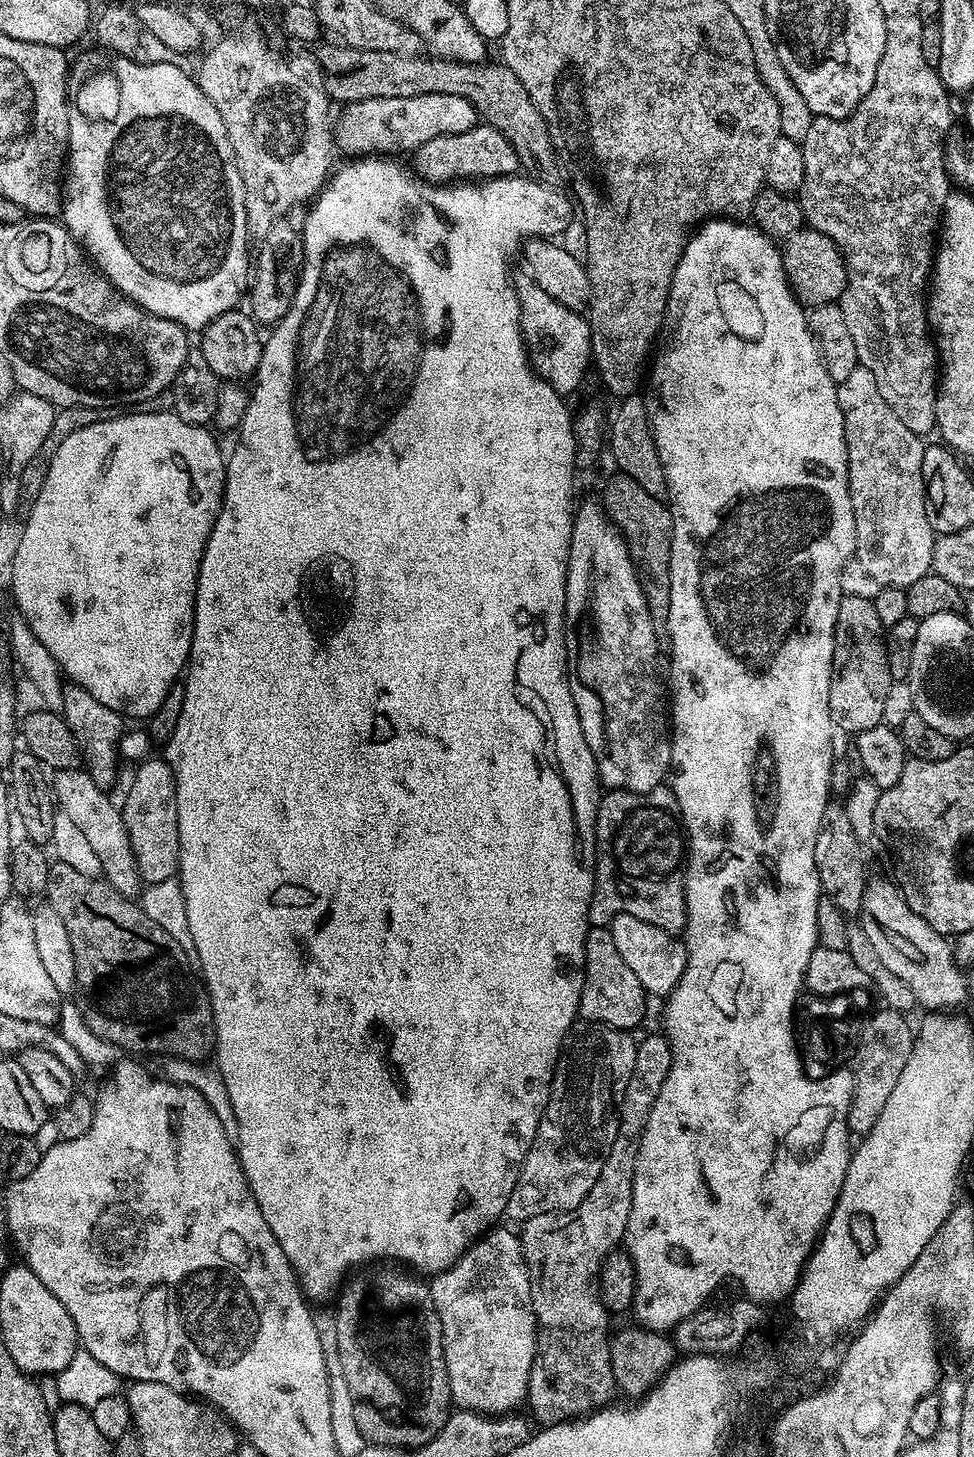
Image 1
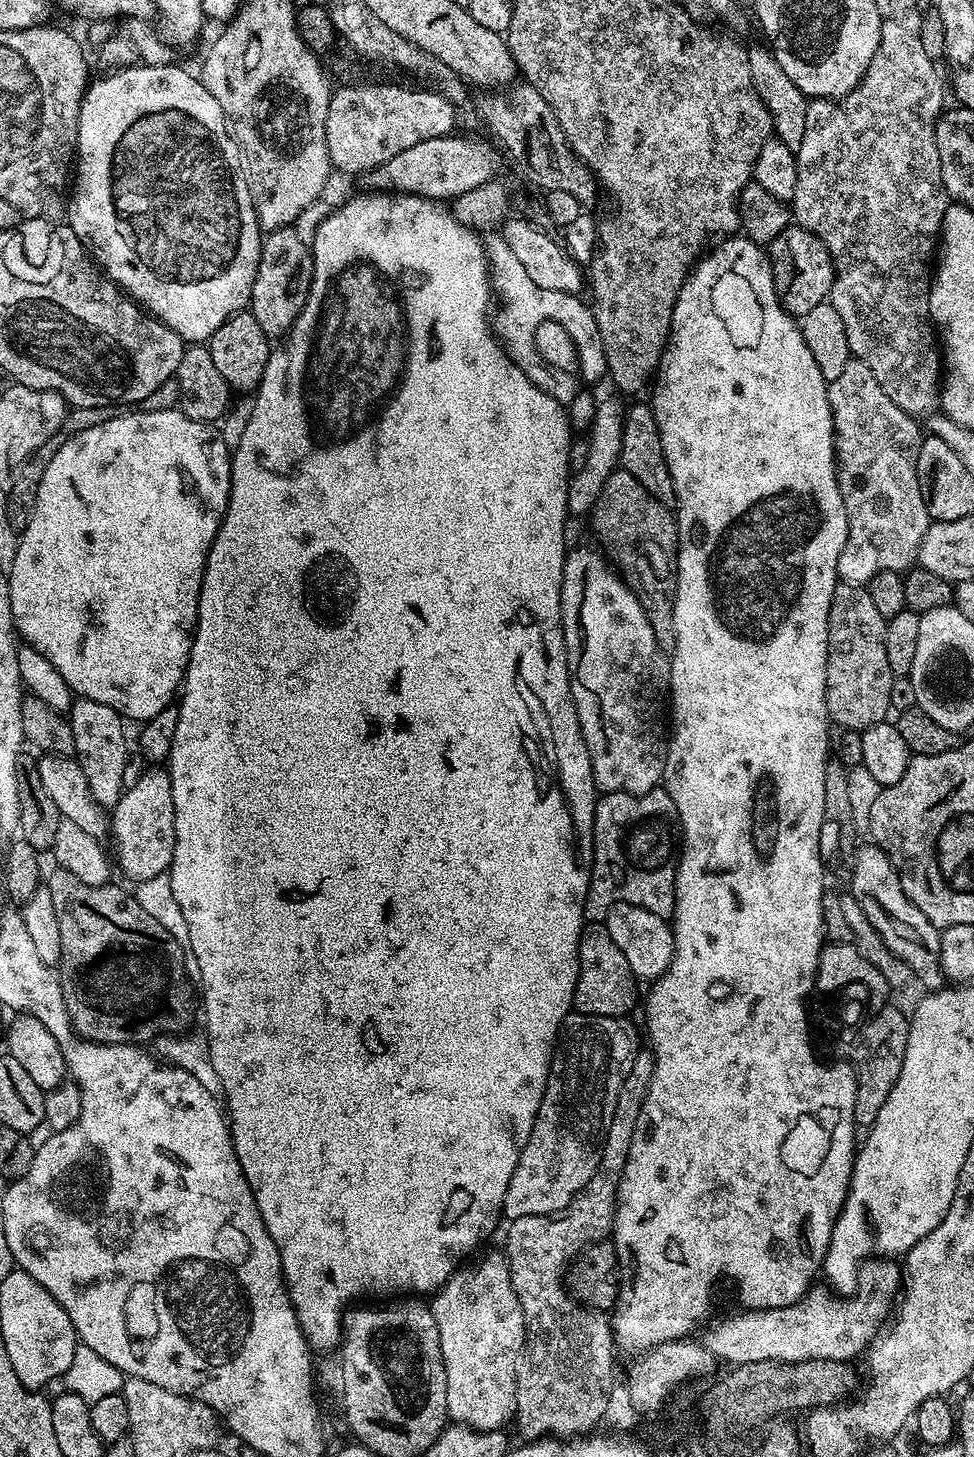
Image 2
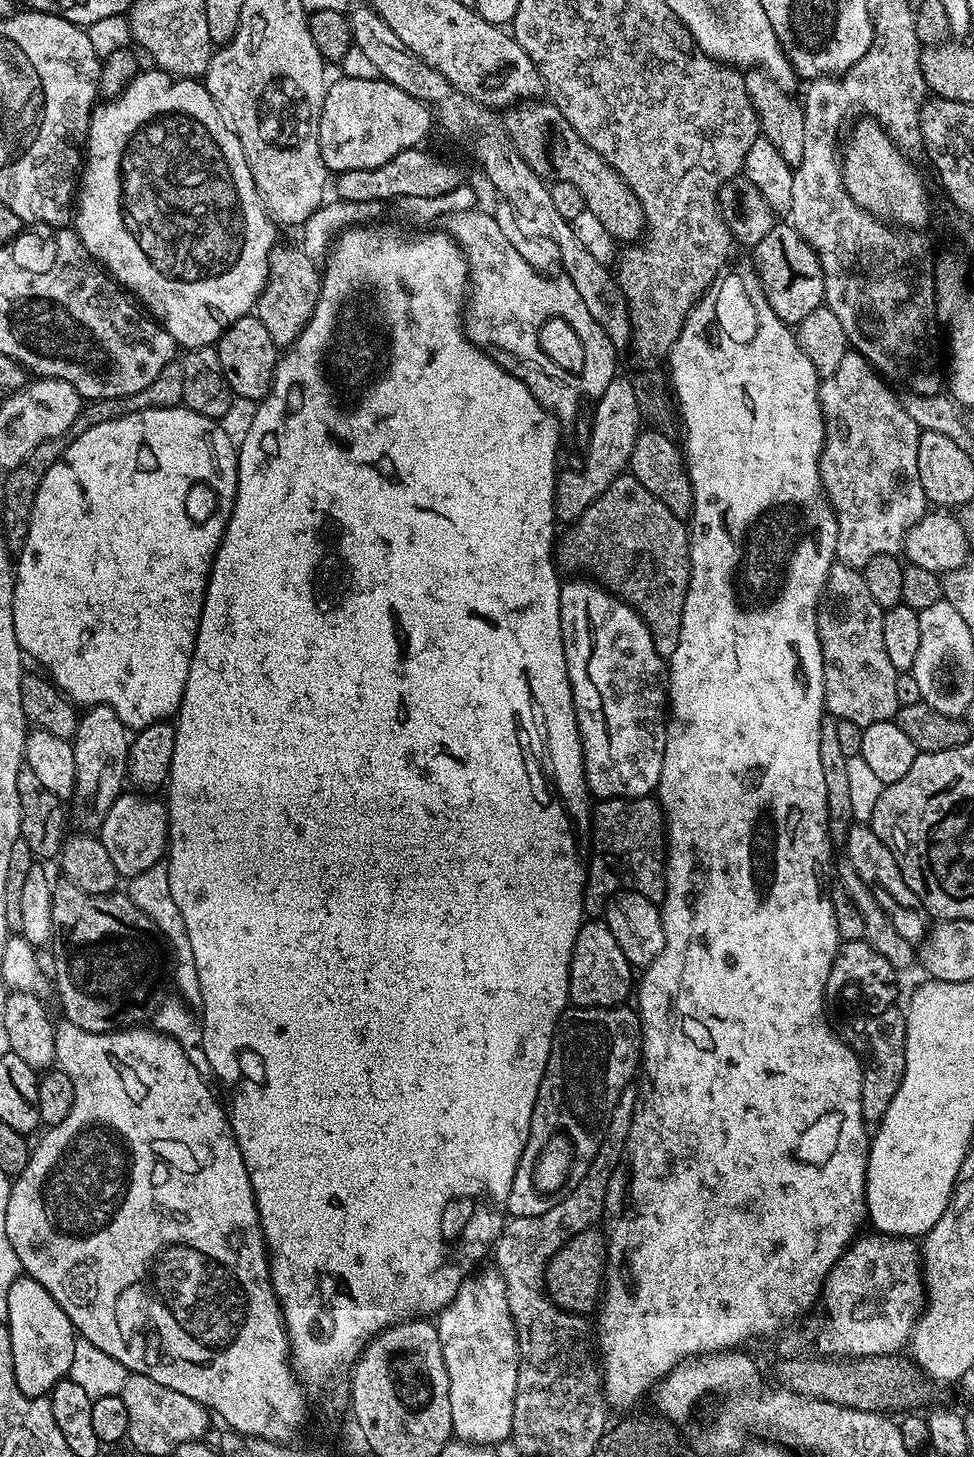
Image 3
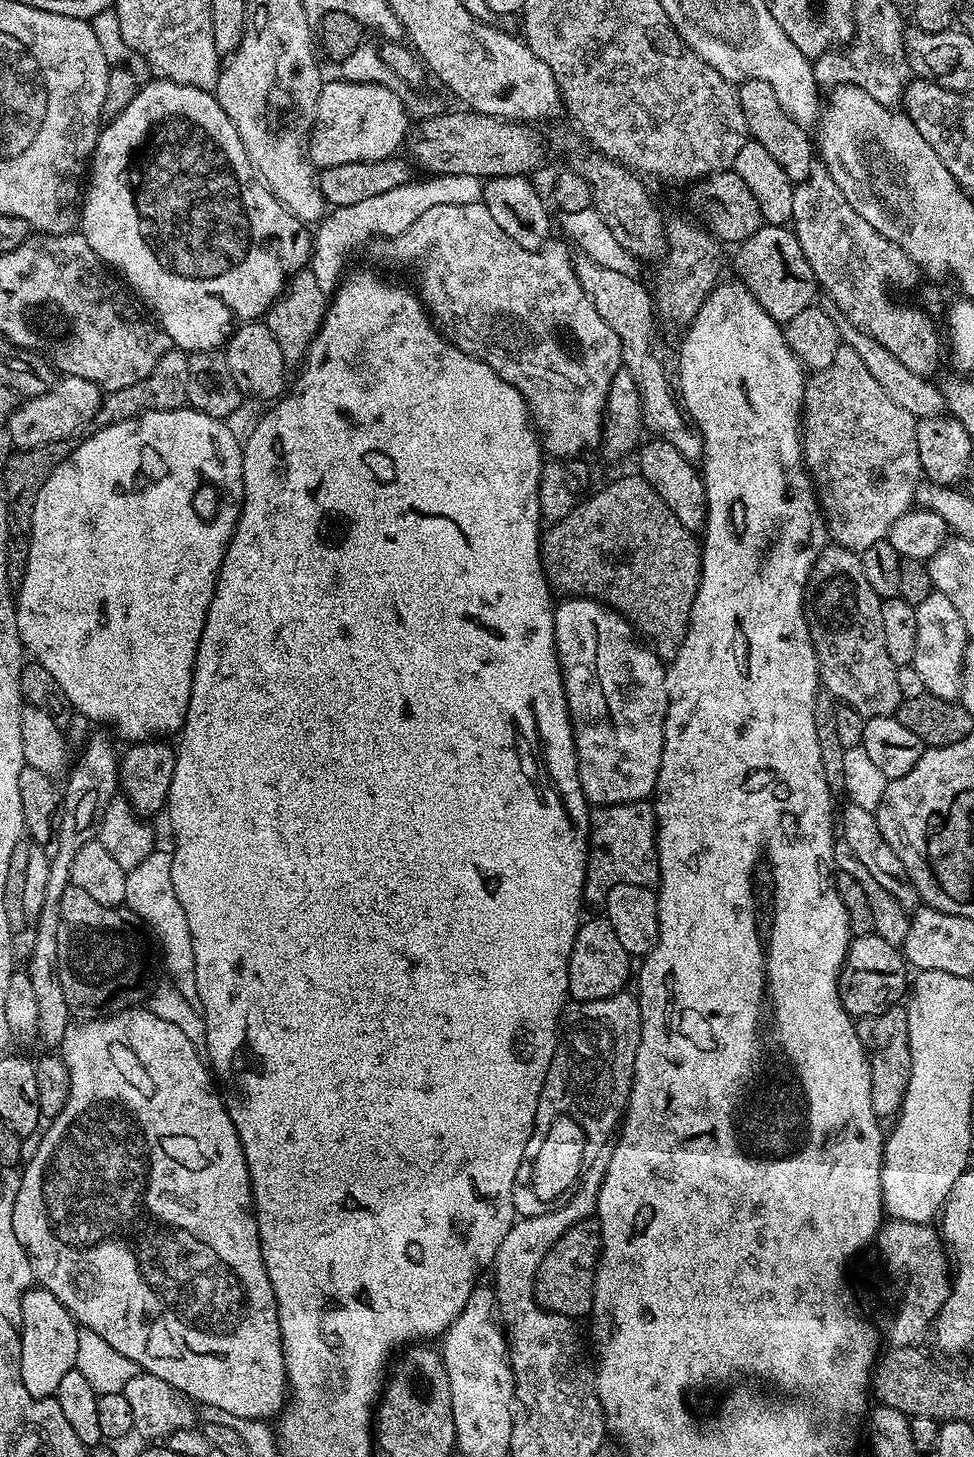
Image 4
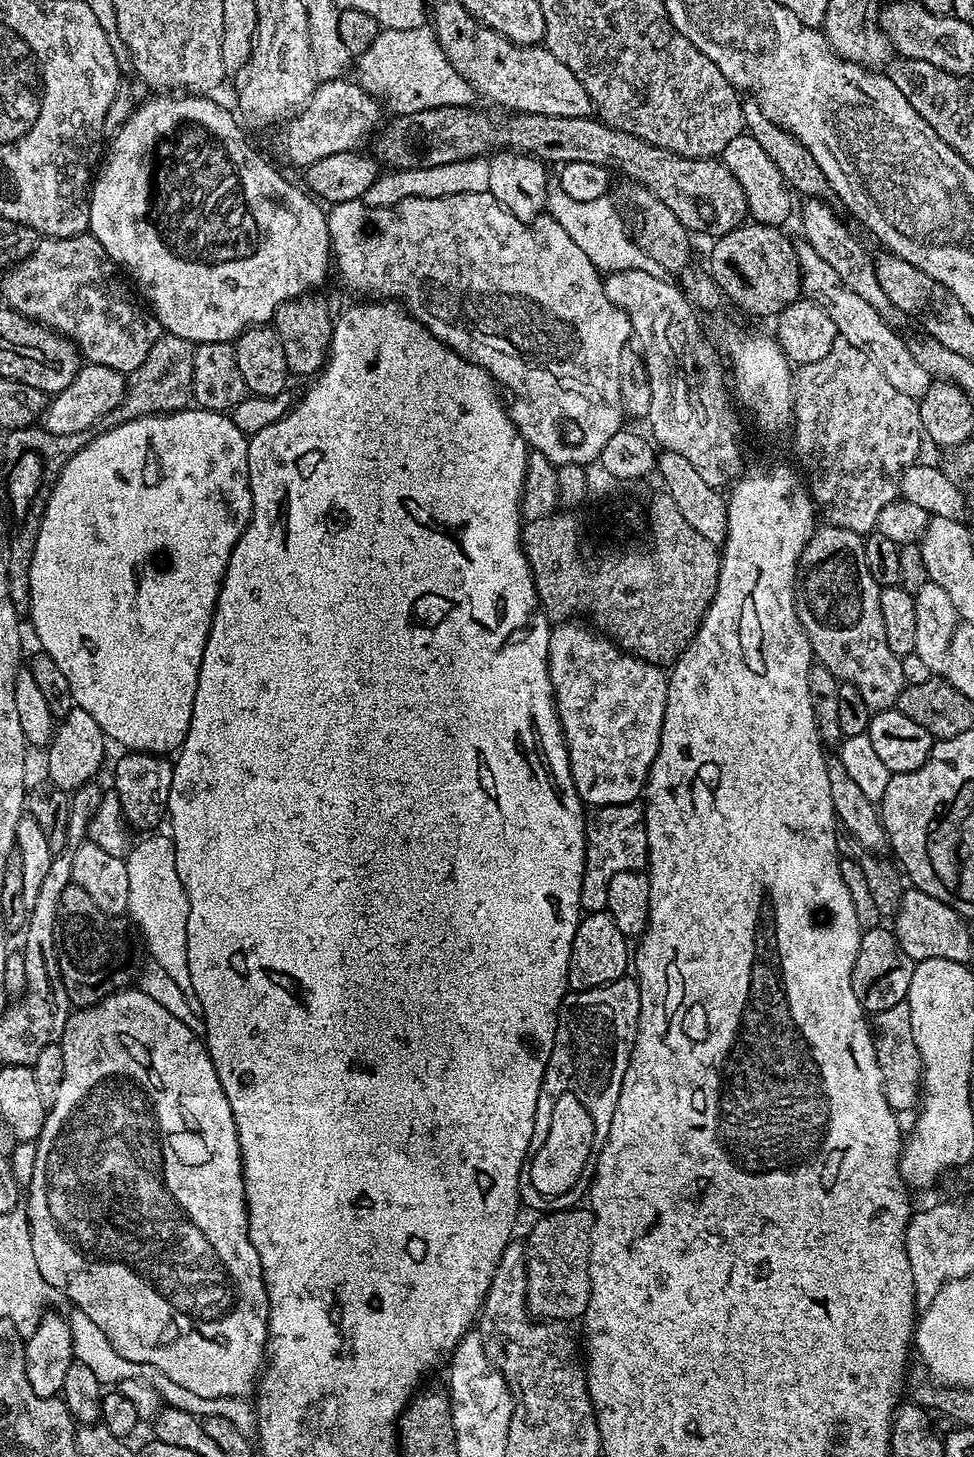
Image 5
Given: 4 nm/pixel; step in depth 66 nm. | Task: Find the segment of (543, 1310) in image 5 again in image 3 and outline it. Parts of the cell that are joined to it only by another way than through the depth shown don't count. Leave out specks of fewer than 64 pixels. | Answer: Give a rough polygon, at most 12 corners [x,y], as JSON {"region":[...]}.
{"region":[[593,1226],[554,1254],[544,1290],[578,1316],[602,1303],[608,1238]]}

